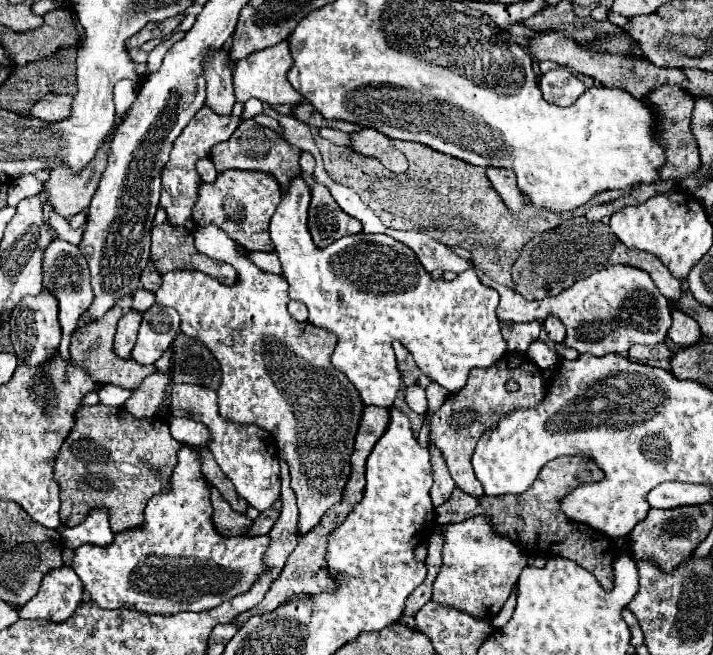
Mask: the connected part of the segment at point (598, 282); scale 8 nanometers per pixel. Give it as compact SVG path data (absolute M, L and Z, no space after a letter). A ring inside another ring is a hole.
M614 265L604 271L596 271L586 279L576 281L570 289L564 289L556 297L546 297L542 301L528 301L516 291L508 291L508 287L494 285L482 273L480 281L484 285L494 287L500 293L498 315L500 321L518 321L532 323L548 319L548 315L558 317L566 327L564 347L572 347L580 353L590 353L596 357L604 357L608 353L624 353L634 343L640 345L656 345L666 339L670 327L670 303L666 305L666 297L660 295L652 277L646 271L632 265Z

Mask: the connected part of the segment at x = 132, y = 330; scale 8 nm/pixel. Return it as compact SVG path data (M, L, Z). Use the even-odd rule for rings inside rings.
M128 311L120 321L118 321L118 331L116 331L116 355L120 357L130 357L130 351L136 343L136 333L142 321L142 313L140 311Z

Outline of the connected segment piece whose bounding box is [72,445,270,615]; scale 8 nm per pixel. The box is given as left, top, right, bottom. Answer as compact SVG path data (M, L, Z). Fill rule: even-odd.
M184 445L178 453L178 465L172 473L172 483L164 493L154 495L144 509L144 523L140 527L120 531L106 547L82 545L74 549L72 569L80 577L84 591L102 609L130 607L142 613L176 615L180 611L208 611L220 603L246 593L264 573L264 555L270 547L270 535L262 537L222 537L212 523L210 491L200 471L198 453L194 447Z

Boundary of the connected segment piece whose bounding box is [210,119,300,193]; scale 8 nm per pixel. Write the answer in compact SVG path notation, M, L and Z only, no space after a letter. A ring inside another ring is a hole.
M254 119L242 121L228 141L222 141L222 143L214 145L212 151L210 151L210 159L216 165L218 173L228 171L228 169L248 169L248 171L274 173L276 181L280 183L282 193L284 193L284 187L288 187L288 179L292 179L300 173L300 163L298 163L300 149L292 147L286 139L282 139L272 129L256 125Z

